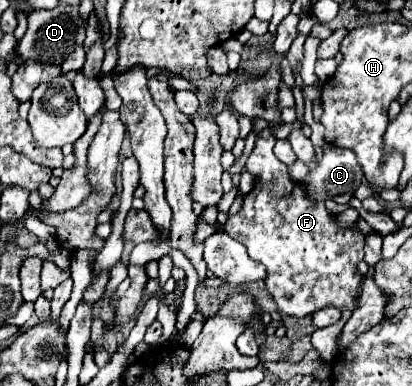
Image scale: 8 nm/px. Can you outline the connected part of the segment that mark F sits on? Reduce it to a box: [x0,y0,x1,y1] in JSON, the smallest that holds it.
[222,128,364,317]

